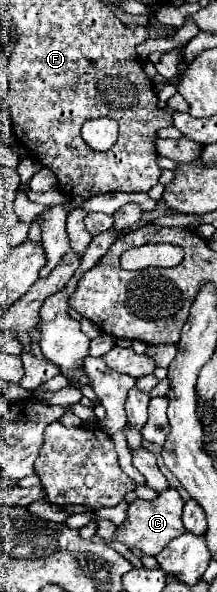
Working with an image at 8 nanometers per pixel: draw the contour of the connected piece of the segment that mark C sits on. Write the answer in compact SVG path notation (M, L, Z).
M167 488L165 492L161 492L155 500L147 502L147 500L141 500L137 498L131 506L129 506L129 512L127 512L127 522L123 524L123 528L117 530L117 540L123 542L125 546L135 546L139 548L141 552L149 554L149 556L155 556L159 554L173 538L181 536L185 530L183 530L183 524L181 524L181 514L183 514L183 498L179 496L177 490L173 488Z

